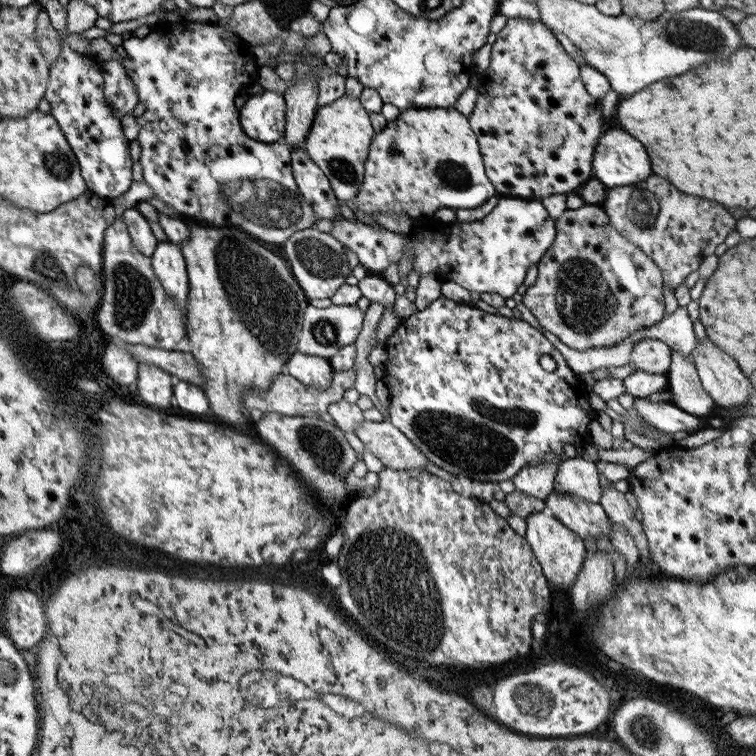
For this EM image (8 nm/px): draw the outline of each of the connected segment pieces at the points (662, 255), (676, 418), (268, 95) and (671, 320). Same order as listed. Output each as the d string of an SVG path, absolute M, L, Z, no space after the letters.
M656 174L636 184L607 188L601 206L613 227L652 257L666 284L674 289L684 284L686 276L697 270L705 256L714 255L716 246L725 241L729 232L736 231L738 220L720 203L686 194Z
M635 399L633 409L638 411L648 422L657 429L666 433L674 434L675 432L696 432L700 426L700 417L684 412L672 403L672 401L650 402L644 399Z
M264 89L261 93L255 95L247 95L246 103L239 110L239 121L241 122L243 131L257 141L268 143L273 146L276 142L282 141L285 134L285 98L276 91Z
M679 306L672 314L666 315L652 328L645 329L643 336L662 340L672 349L678 349L693 362L692 351L698 340L692 328L692 320L688 317L686 307Z

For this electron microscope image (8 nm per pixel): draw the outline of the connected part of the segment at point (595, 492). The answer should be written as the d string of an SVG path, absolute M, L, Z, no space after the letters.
M568 454L568 458L559 464L555 476L555 488L563 493L578 496L584 500L599 503L602 488L598 479L598 468L595 461Z

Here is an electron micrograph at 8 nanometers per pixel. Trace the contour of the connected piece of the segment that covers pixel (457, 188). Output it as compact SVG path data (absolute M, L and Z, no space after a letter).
M456 109L403 110L397 119L388 121L383 130L373 136L367 153L357 195L345 201L348 208L359 208L364 214L393 212L422 221L425 217L432 217L440 208L478 208L491 196L498 195L485 173L482 153L468 117Z

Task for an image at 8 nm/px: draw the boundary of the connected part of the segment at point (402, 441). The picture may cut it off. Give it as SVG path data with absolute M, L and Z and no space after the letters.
M364 421L355 430L365 448L393 469L424 469L429 461L390 421Z

